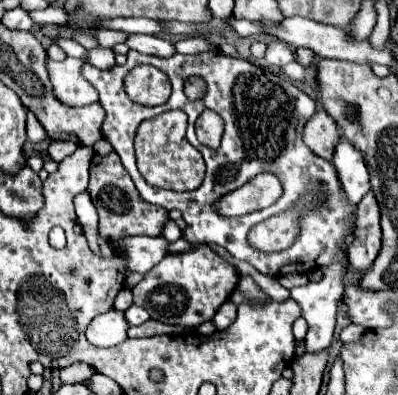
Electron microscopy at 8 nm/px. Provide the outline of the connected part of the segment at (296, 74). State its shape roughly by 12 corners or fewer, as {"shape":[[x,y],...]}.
{"shape":[[293,61],[282,72],[293,80],[302,80],[304,67]]}

